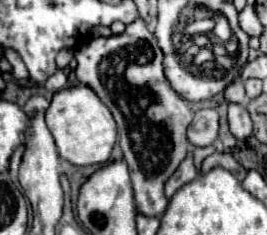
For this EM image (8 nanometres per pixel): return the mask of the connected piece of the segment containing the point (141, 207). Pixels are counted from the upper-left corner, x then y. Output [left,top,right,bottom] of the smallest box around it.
[75,17,193,217]

